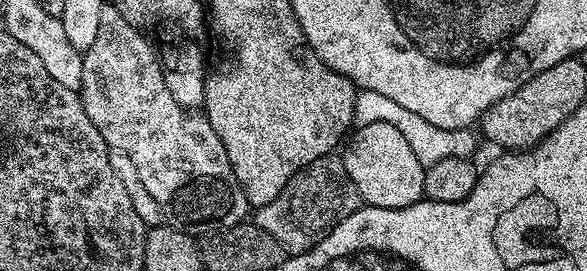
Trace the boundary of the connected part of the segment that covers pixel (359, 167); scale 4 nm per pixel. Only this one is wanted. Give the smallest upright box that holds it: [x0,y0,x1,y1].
[343,123,424,209]

